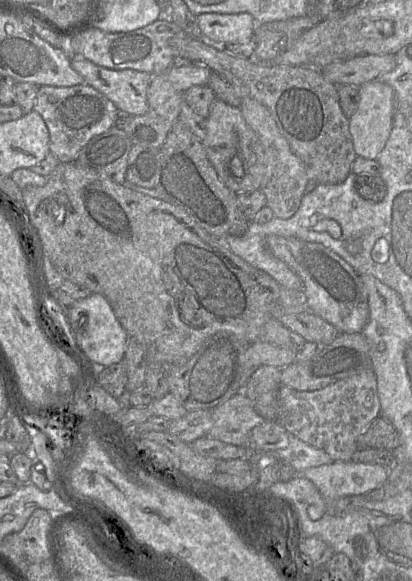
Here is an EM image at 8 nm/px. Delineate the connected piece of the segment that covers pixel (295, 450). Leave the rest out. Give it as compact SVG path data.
M293 437L286 448L274 452L277 452L281 461L288 461L299 473L310 467L333 462L333 459L325 451L313 447L296 437Z

